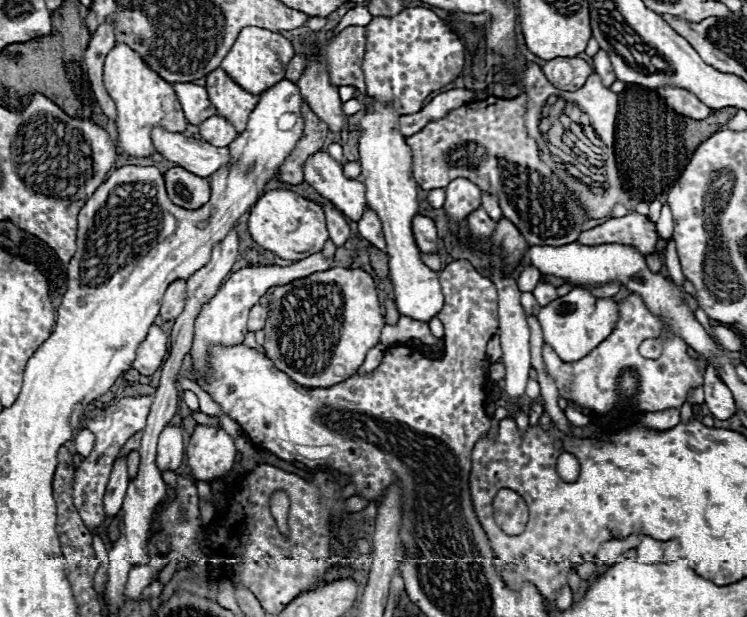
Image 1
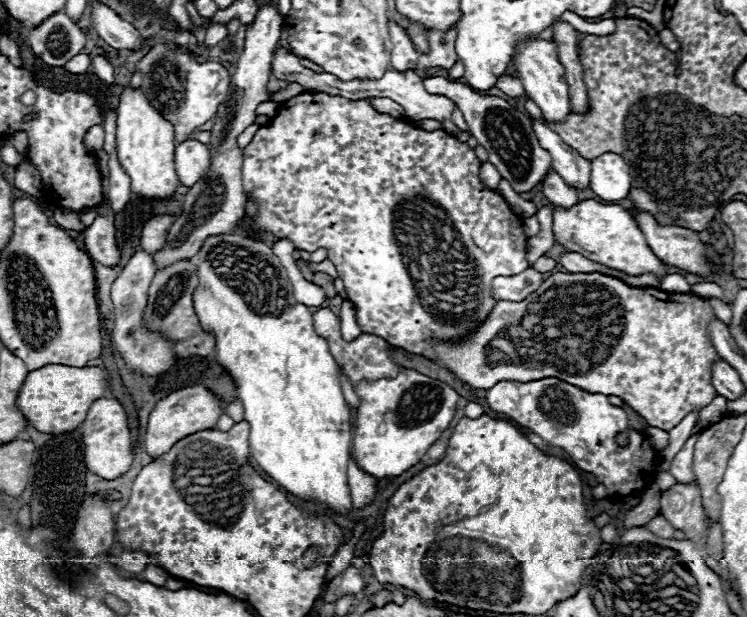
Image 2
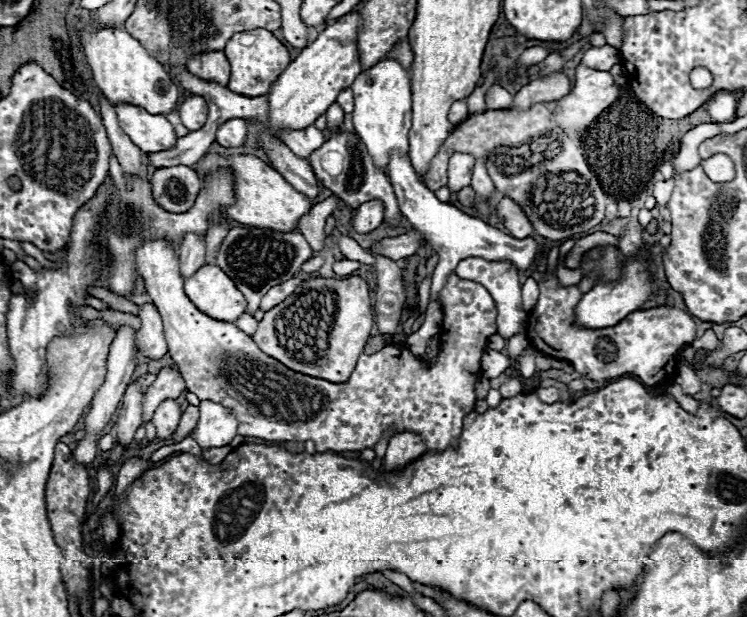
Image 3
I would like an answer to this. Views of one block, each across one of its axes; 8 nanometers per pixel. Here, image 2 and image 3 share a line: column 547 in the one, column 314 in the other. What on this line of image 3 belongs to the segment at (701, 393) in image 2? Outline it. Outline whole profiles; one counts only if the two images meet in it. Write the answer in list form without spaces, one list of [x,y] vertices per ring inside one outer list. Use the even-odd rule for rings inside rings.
[[[312,278],[304,280],[294,294],[264,314],[256,332],[252,334],[252,340],[262,348],[262,352],[280,360],[294,372],[342,384],[350,378],[358,356],[370,338],[370,330],[372,310],[368,284],[364,278]],[[278,320],[284,324],[282,338],[276,330]]]

